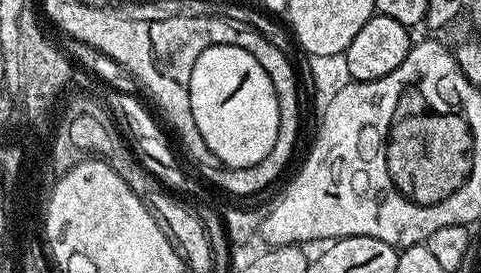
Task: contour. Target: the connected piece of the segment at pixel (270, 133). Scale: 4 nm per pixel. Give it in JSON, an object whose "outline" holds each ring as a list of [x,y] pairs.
{"outline":[[[212,46],[195,60],[195,69],[191,71],[191,111],[195,116],[196,127],[207,142],[211,152],[215,152],[222,167],[245,169],[259,164],[271,148],[277,145],[279,136],[279,100],[275,96],[275,84],[271,84],[271,76],[263,72],[263,64],[251,56],[251,52],[243,52],[243,48],[234,46]]]}

